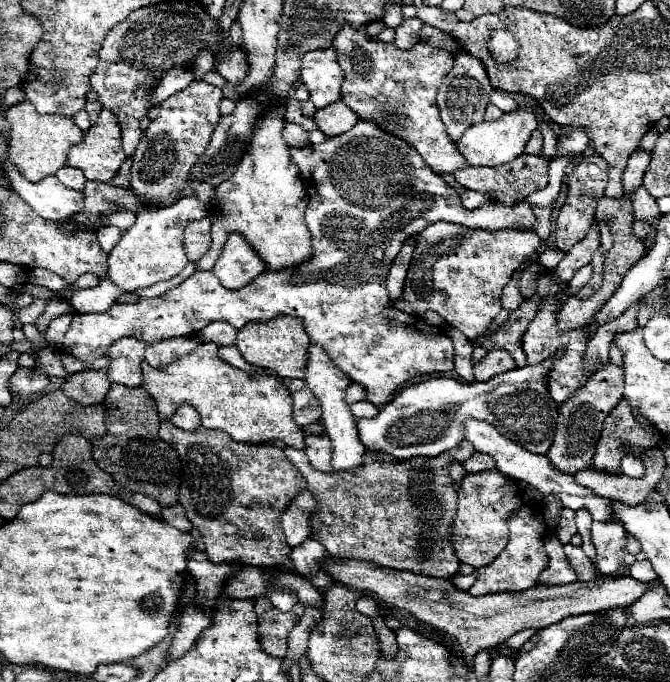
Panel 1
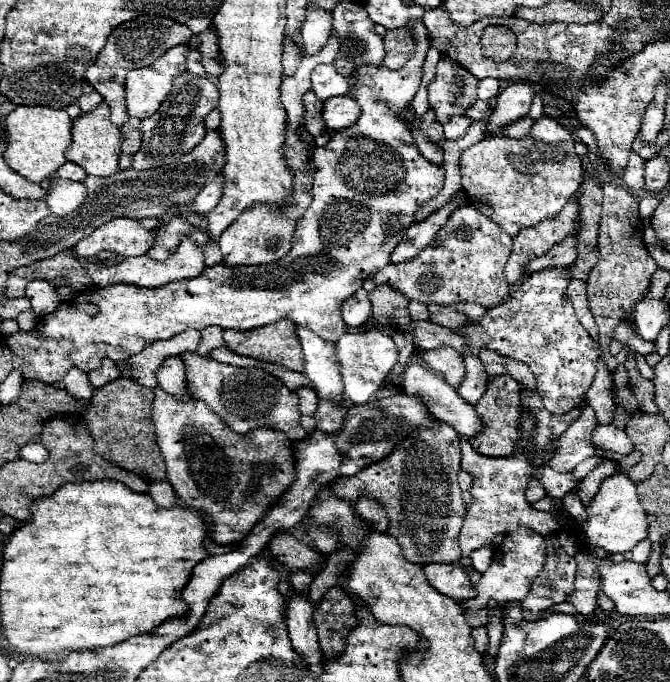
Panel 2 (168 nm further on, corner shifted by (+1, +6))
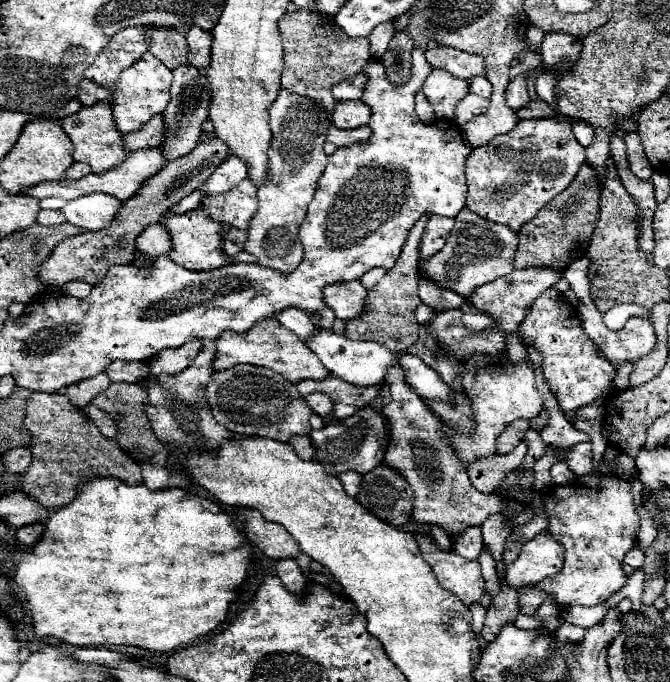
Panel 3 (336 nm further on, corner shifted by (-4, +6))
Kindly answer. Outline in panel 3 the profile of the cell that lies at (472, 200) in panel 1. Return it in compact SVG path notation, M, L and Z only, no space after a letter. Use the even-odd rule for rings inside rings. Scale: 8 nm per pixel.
M430 216L424 236L422 236L422 244L420 244L420 258L430 258L434 256L446 242L448 234L454 228L454 218L446 218L446 216Z

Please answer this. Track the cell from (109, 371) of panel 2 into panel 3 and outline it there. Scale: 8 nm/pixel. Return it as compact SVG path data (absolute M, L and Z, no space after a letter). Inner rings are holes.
M114 360L106 374L110 376L112 382L142 382L150 376L150 368L146 362L126 362L126 360Z

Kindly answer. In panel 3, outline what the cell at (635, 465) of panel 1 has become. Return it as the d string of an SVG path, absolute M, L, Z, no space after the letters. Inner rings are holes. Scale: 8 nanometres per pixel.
M556 462L550 468L550 476L552 476L552 482L554 484L566 484L566 482L574 482L576 480L576 476L568 470L566 462Z

